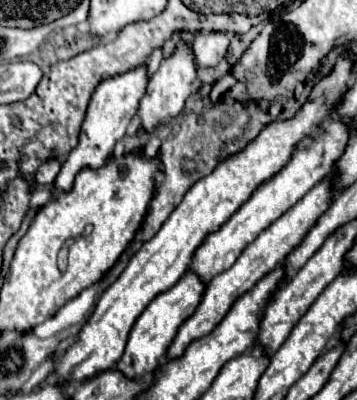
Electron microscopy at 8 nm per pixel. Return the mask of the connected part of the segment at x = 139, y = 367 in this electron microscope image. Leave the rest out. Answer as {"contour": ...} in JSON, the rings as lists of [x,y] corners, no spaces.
{"contour":[[[188,271],[172,289],[168,289],[168,291],[160,293],[156,299],[152,299],[150,305],[136,319],[136,323],[130,331],[128,343],[126,343],[122,359],[116,365],[116,371],[124,373],[124,377],[134,379],[134,381],[148,381],[160,361],[166,357],[166,351],[174,341],[180,325],[196,311],[196,307],[202,299],[204,287],[206,285],[198,279],[198,275]]]}

